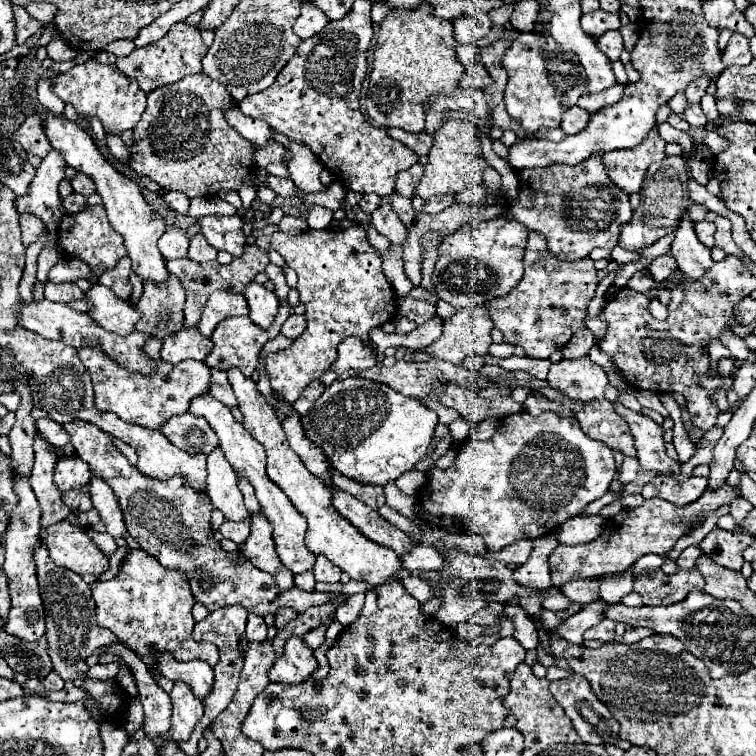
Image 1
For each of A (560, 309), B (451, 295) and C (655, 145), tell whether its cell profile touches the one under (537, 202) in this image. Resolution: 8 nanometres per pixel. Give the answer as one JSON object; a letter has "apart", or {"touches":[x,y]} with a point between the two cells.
{"A":{"touches":[549,251]},"B":{"touches":[516,220]},"C":{"touches":[611,177]}}

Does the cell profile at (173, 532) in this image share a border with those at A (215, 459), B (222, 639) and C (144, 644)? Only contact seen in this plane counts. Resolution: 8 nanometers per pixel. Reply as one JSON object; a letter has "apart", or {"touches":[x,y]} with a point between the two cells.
{"A":{"touches":[209,500]},"B":{"touches":[232,605]},"C":{"touches":[170,569]}}

